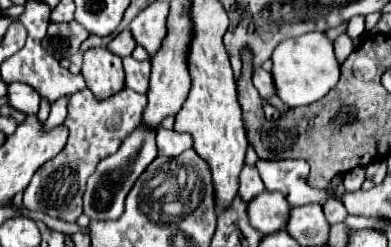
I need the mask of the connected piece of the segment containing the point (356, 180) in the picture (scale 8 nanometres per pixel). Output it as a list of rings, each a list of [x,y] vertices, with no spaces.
[[[356,167],[344,175],[343,185],[347,191],[355,191],[361,188],[365,181],[366,168]]]

